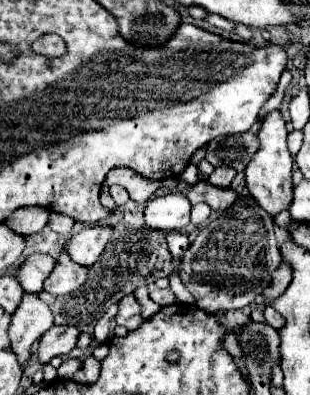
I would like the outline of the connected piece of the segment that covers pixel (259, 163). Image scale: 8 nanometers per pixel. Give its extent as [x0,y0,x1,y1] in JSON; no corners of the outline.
[245,111,293,215]

